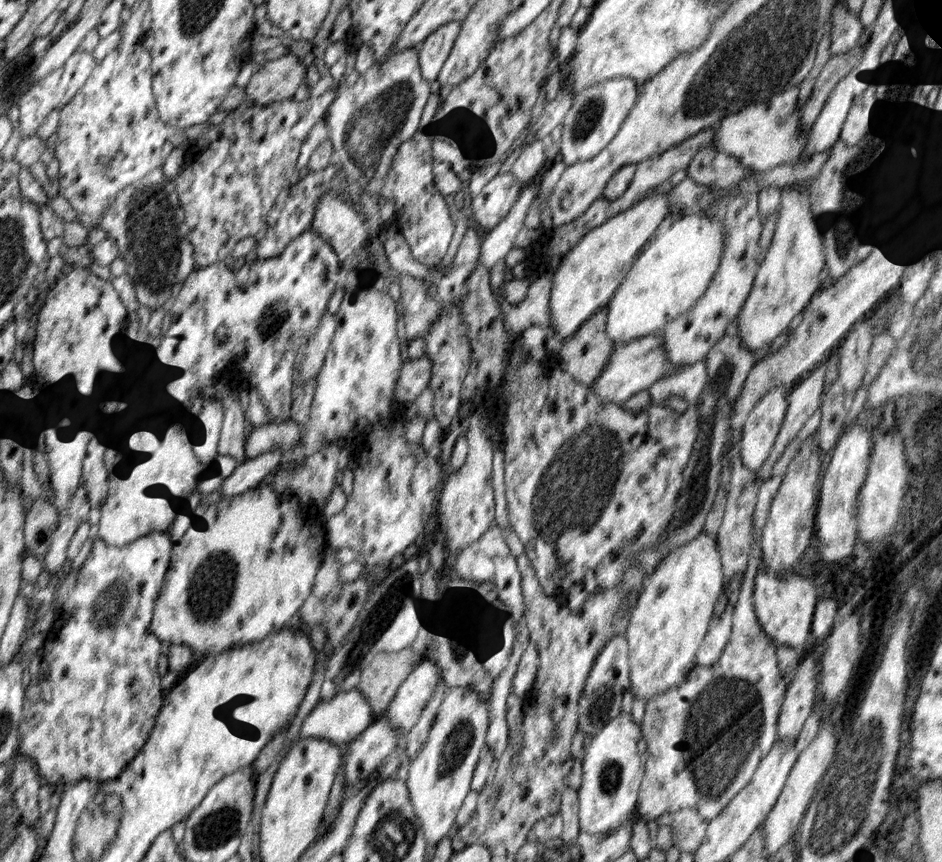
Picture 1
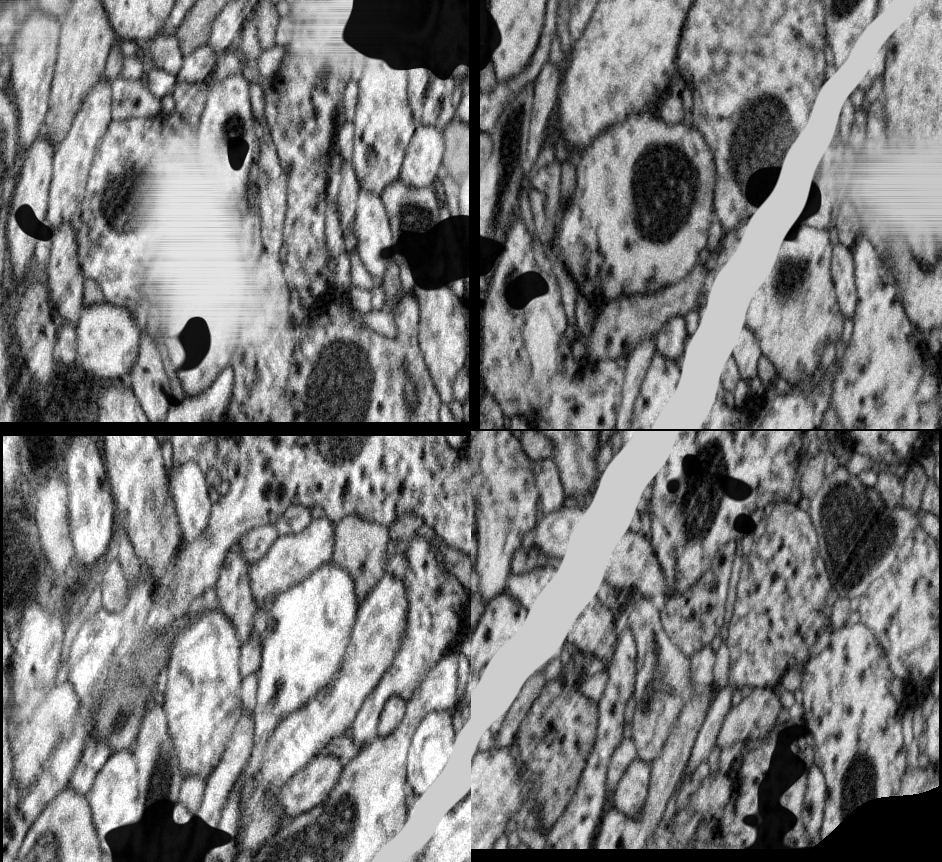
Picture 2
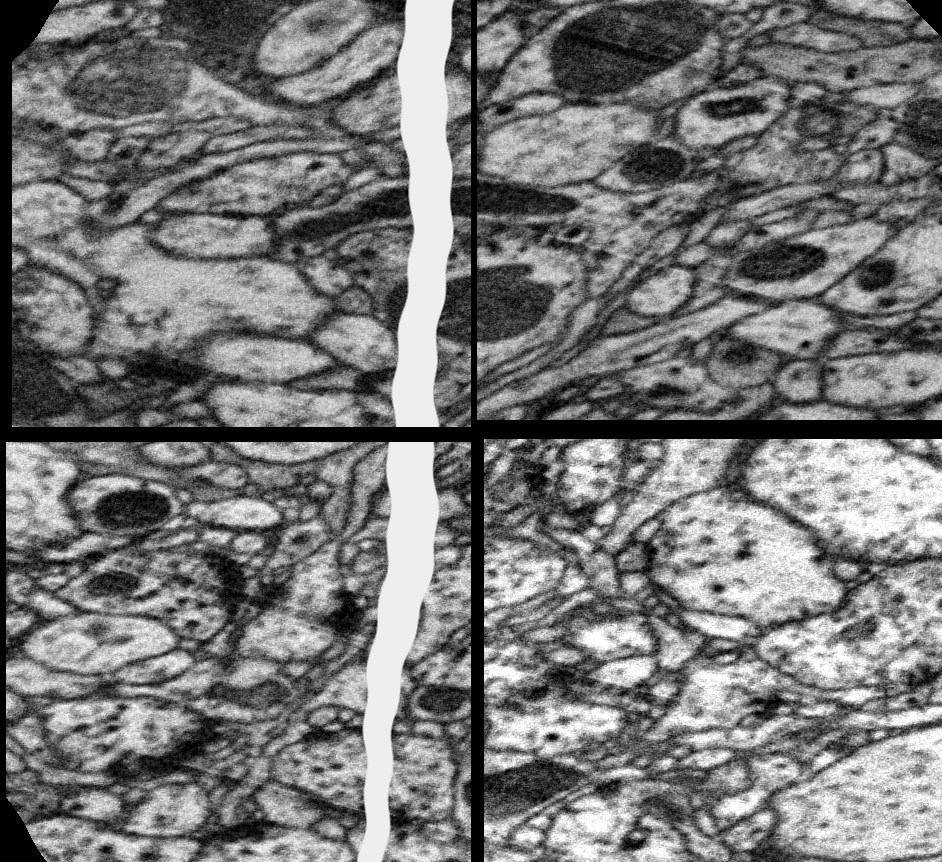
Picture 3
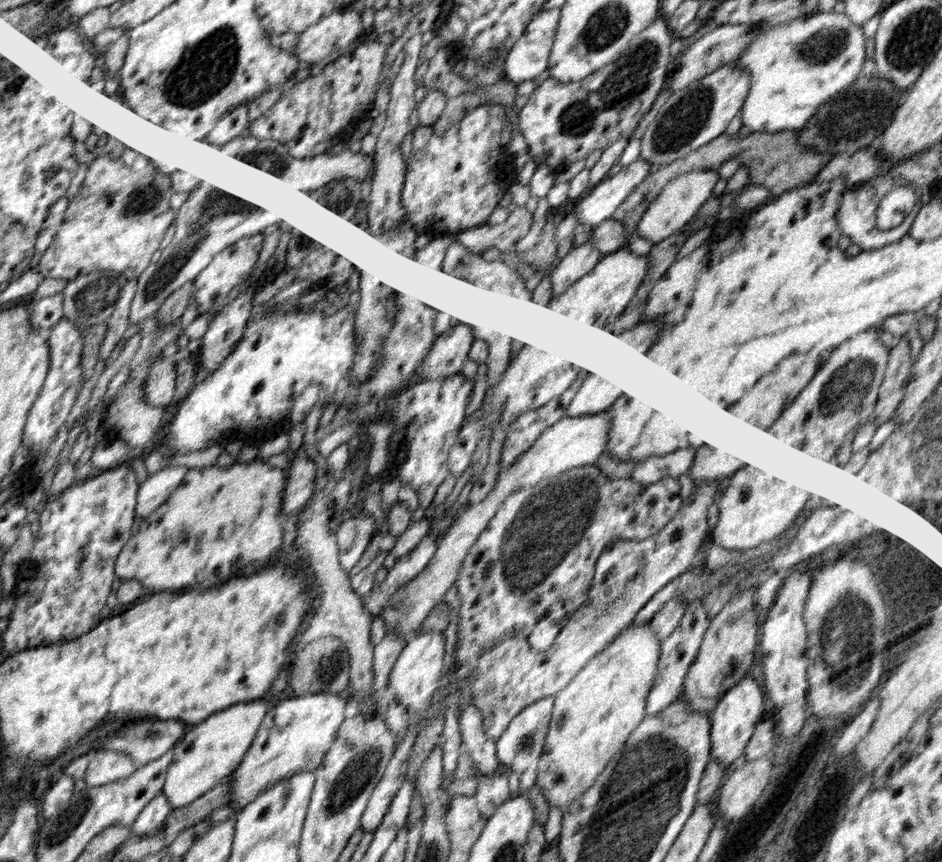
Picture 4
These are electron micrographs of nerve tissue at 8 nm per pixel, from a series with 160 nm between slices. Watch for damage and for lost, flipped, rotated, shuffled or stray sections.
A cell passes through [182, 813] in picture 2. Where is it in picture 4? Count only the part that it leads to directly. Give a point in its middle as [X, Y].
[934, 219]

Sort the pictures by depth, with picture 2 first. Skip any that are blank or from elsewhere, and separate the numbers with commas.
2, 1, 3, 4

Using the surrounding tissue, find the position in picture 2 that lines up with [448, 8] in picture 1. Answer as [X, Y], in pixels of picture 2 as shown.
[627, 829]

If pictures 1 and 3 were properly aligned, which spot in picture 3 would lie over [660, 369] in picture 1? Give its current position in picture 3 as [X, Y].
[310, 298]

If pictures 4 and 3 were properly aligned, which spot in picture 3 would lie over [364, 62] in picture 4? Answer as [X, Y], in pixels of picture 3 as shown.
[298, 773]

